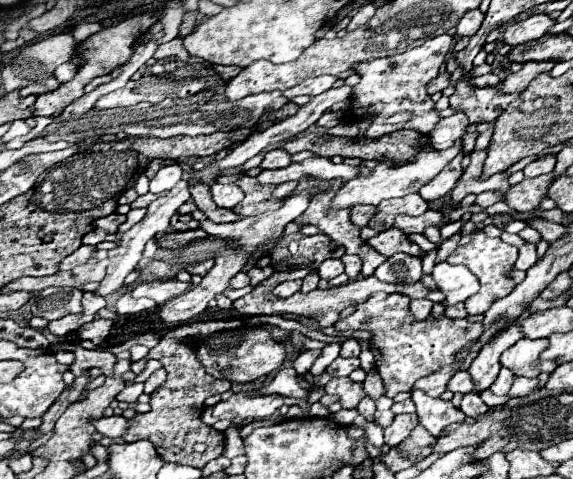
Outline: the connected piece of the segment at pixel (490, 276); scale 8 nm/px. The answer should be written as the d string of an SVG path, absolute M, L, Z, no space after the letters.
M482 231L476 233L474 239L468 245L456 247L456 251L448 257L448 263L454 263L454 265L456 263L462 263L462 265L466 265L480 279L480 291L466 299L466 311L470 315L486 313L490 309L490 303L494 303L494 299L506 297L510 293L510 289L516 287L516 283L504 275L504 267L514 265L516 259L518 259L518 249L516 247L504 243L500 237L496 237L496 239L486 237Z

